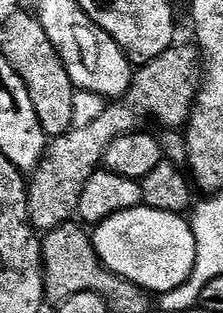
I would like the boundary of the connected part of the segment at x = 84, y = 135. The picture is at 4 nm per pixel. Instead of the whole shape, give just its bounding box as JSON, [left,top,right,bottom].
[27,46,203,232]

